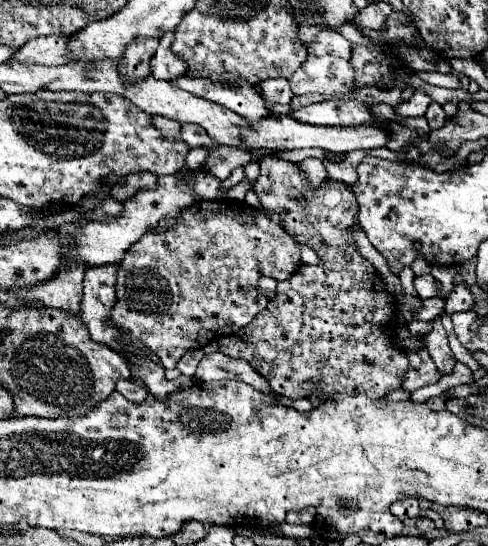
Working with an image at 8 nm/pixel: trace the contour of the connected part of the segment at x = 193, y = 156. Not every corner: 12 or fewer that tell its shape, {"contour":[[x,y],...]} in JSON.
{"contour":[[206,148],[188,152],[186,166],[198,168],[208,156]]}

